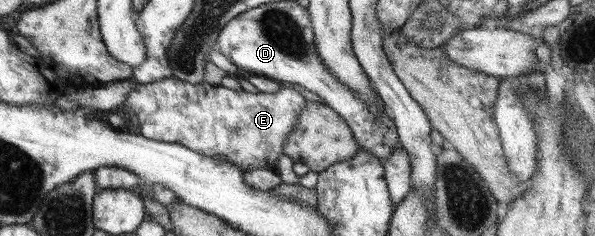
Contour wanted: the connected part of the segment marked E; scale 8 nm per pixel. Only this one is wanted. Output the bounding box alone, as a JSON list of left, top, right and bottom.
[125,78,305,172]

